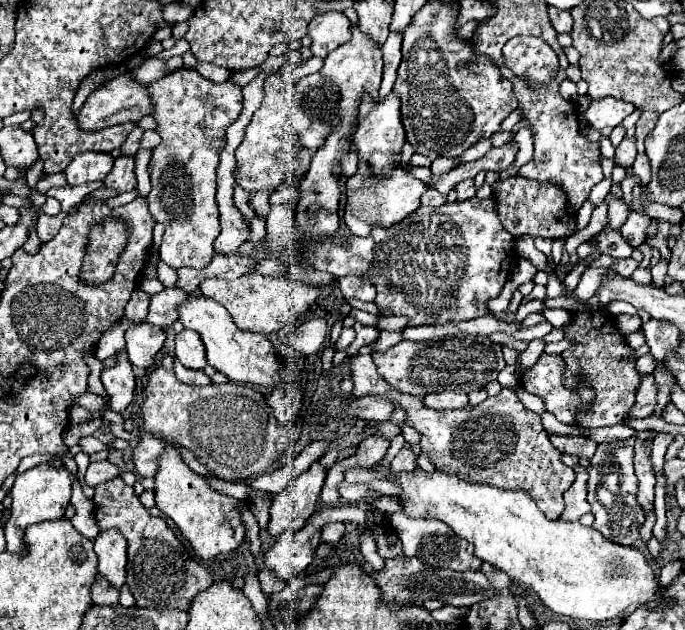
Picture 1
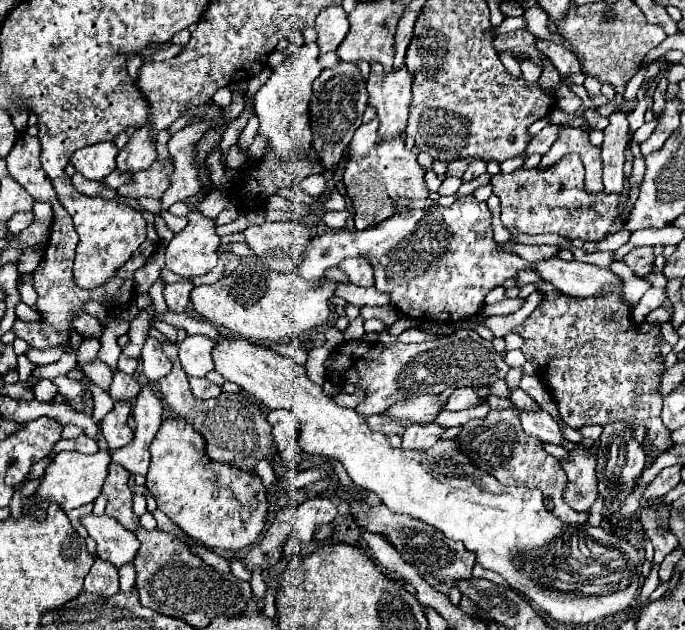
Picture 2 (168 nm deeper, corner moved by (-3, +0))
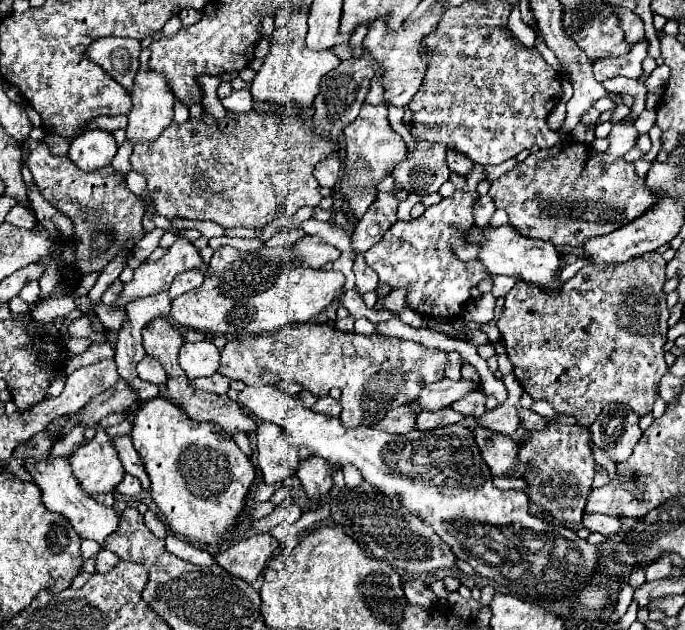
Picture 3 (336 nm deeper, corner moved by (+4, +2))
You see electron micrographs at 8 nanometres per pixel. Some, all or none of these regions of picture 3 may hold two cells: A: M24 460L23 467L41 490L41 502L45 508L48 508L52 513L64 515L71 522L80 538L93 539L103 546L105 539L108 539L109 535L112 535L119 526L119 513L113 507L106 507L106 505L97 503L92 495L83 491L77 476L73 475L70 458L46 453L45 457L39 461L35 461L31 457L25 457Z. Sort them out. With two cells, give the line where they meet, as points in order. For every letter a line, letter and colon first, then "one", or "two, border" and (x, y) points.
A: one

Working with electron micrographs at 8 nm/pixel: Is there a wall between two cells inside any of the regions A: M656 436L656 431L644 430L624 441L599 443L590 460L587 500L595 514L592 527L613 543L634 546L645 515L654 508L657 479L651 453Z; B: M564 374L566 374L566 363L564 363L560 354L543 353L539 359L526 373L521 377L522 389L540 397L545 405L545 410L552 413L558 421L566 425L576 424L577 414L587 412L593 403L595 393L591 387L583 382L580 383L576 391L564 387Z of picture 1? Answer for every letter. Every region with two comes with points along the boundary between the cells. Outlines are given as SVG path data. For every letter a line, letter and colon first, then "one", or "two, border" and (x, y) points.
A: two, border (636, 436), (633, 450), (633, 470), (637, 479), (635, 498), (644, 515)
B: one

